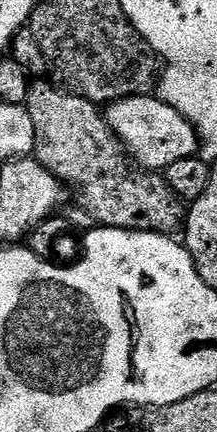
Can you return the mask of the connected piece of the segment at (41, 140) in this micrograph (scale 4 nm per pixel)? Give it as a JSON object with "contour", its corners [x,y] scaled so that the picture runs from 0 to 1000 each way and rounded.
{"contour":[[[161,188],[129,199],[115,222],[115,245],[134,271],[152,271],[152,299],[171,306],[171,326],[161,329],[157,366],[194,382],[226,400],[263,407],[276,424],[327,433],[346,440],[346,451],[364,458],[364,470],[382,477],[382,488],[410,505],[461,525],[535,525],[539,530],[576,530],[581,535],[719,535],[733,544],[788,544],[806,532],[839,528],[853,516],[853,472],[843,463],[820,461],[797,447],[797,438],[779,438],[765,412],[733,400],[682,400],[636,384],[613,382],[581,350],[567,345],[567,333],[512,306],[512,294],[498,292],[479,259],[461,255],[442,241],[419,238],[406,229],[382,229],[364,220],[332,220],[323,211],[276,206],[249,190],[235,188]]]}

